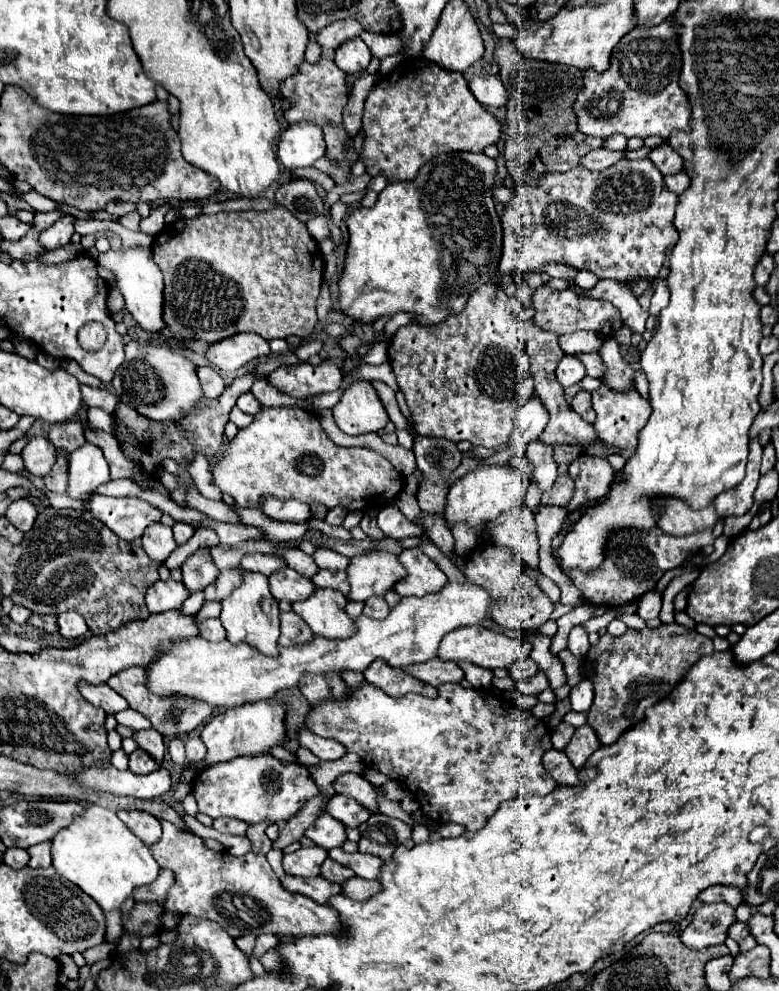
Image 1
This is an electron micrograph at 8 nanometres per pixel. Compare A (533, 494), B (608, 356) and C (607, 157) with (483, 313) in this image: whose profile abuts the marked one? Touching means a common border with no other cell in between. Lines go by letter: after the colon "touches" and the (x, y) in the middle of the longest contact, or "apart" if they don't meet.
A: apart
B: apart
C: apart

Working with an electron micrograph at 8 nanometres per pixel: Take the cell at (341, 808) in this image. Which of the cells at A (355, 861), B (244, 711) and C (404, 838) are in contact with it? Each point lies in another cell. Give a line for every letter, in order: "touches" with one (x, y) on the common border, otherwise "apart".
A: apart
B: apart
C: touches (364, 821)

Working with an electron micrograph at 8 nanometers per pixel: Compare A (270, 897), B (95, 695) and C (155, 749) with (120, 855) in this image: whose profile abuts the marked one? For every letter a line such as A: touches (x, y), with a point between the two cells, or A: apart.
A: touches (153, 858)
B: apart
C: apart

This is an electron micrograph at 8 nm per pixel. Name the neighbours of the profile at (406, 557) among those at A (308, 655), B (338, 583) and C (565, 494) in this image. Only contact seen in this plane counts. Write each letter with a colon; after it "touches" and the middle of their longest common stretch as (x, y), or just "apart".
A: touches (426, 594)
B: apart
C: apart

